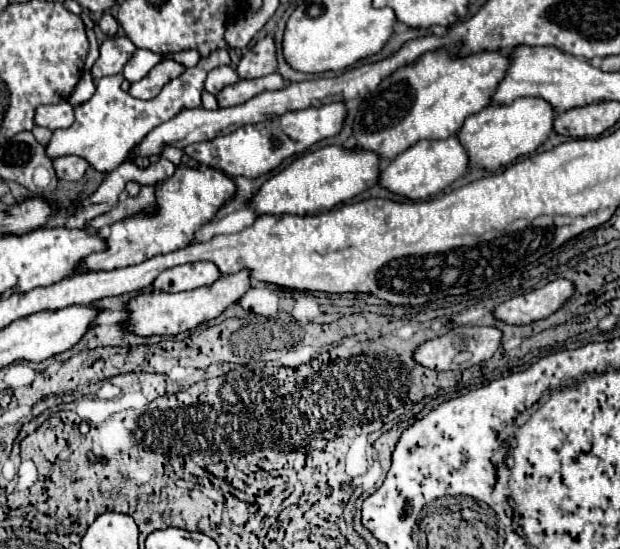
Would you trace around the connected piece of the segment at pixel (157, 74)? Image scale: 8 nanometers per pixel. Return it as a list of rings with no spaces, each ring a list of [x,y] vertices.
[[[161,61],[141,81],[131,83],[129,95],[137,97],[137,99],[153,99],[161,91],[161,87],[169,79],[175,79],[183,69],[185,67],[179,65],[179,63],[175,63],[175,61]]]

